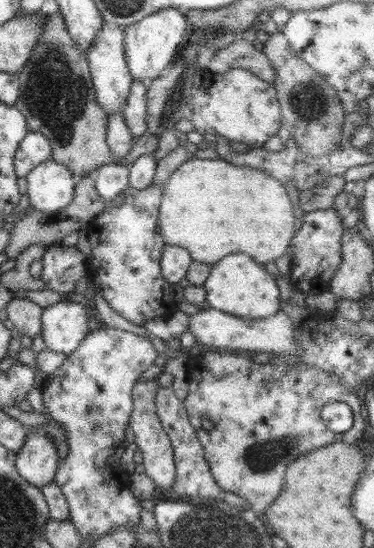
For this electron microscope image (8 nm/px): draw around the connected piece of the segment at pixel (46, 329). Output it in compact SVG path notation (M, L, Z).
M66 299L43 308L41 336L47 349L72 353L94 328L87 311L82 304Z

